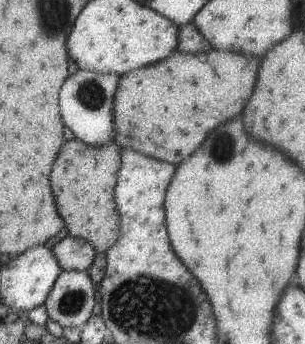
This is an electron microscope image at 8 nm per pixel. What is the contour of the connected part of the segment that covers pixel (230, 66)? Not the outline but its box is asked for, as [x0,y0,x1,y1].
[112,49,260,165]

